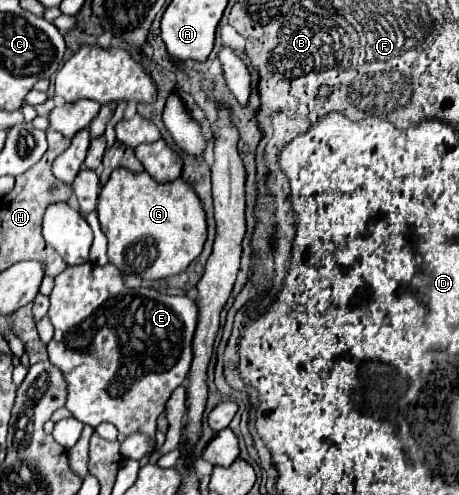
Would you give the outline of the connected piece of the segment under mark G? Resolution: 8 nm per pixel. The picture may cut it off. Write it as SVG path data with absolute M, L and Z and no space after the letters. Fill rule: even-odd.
M117 169L111 173L107 185L99 195L97 211L99 211L101 231L109 241L107 245L109 263L113 263L123 275L139 275L141 279L147 281L165 279L185 271L187 265L201 253L207 237L205 211L201 207L201 201L195 195L193 187L181 179L169 183L157 183L147 171L131 173L127 169Z

